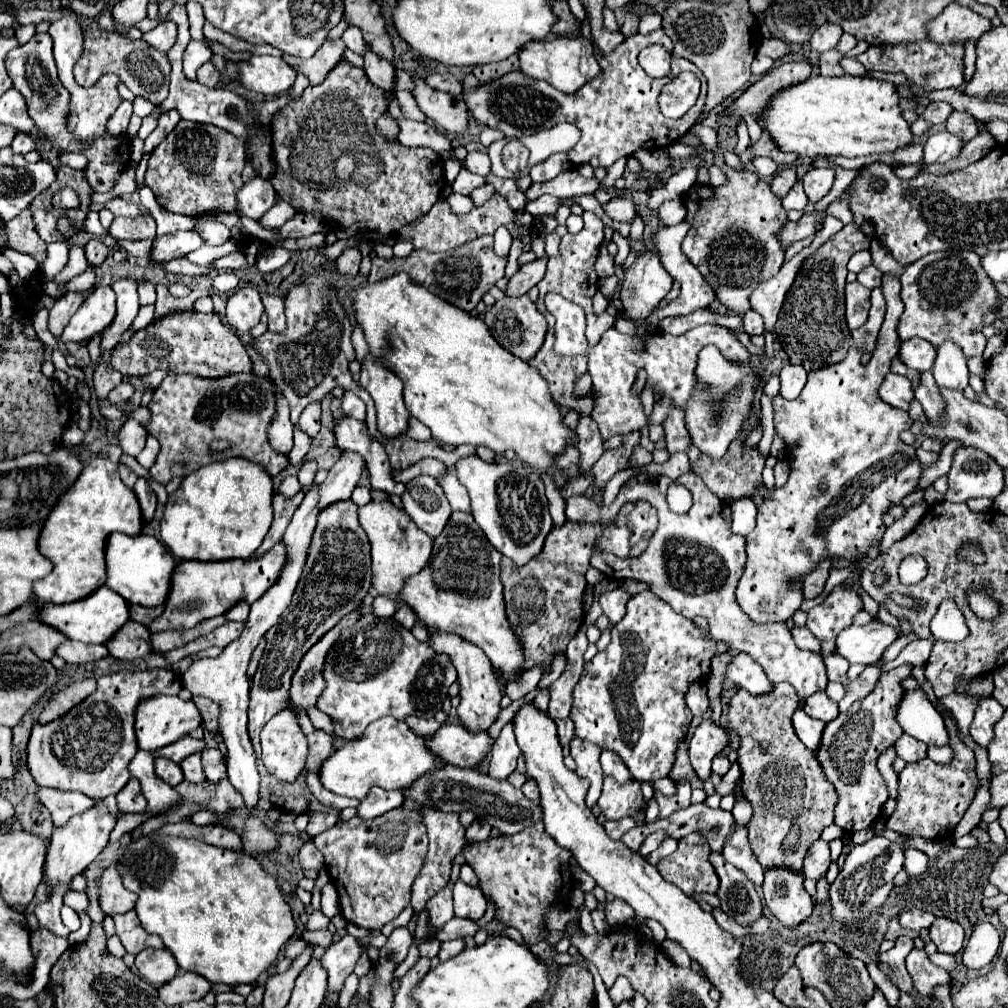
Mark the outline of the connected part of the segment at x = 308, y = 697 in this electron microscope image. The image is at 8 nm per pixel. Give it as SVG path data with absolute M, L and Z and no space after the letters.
M351 612L347 614L347 618L343 618L343 622L339 622L339 626L335 626L333 630L329 630L329 634L325 634L301 660L295 676L293 676L293 684L291 684L291 706L301 706L301 708L309 708L317 704L319 694L325 688L325 680L323 680L323 664L325 664L325 654L331 648L331 644L339 638L339 632L347 626L353 626L359 620L359 614Z

